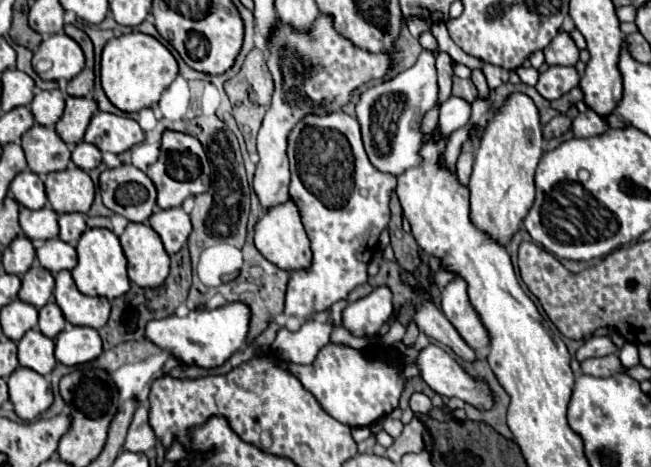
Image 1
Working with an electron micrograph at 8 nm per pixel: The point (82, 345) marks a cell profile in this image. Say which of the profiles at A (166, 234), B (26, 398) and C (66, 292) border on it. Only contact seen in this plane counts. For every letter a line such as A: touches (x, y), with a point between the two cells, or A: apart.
A: apart
B: apart
C: touches (83, 325)

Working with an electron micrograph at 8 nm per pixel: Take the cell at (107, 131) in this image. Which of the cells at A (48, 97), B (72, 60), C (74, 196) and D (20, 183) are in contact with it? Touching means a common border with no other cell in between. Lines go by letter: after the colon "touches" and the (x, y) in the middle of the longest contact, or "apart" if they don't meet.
A: apart
B: apart
C: apart
D: apart

